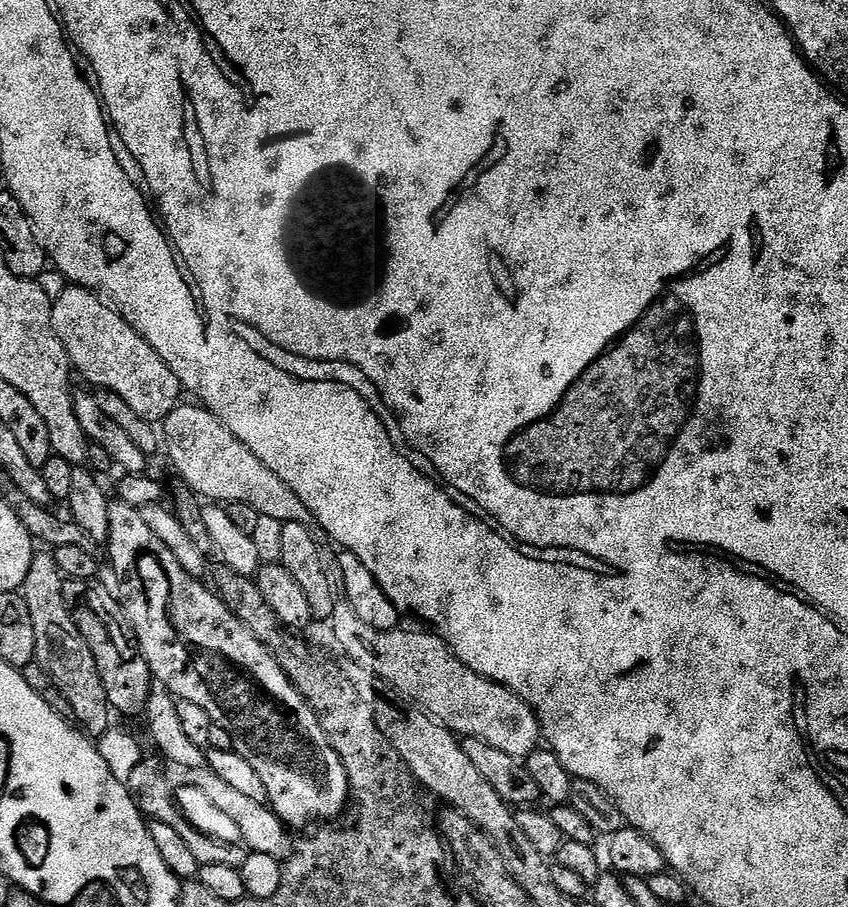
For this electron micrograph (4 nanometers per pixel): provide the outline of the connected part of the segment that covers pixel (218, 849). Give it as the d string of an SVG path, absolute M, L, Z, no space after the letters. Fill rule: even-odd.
M142 758L138 762L138 766L134 770L134 774L130 774L130 778L126 781L128 792L132 799L135 800L137 808L148 820L157 820L158 822L166 822L166 826L172 827L177 834L182 837L186 846L190 846L190 851L194 854L194 858L199 864L209 864L210 866L234 866L240 868L246 862L248 852L245 851L239 843L236 844L219 844L212 836L207 836L204 832L192 828L192 824L186 817L180 813L178 805L172 801L174 789L164 777L164 768L159 759L148 760Z

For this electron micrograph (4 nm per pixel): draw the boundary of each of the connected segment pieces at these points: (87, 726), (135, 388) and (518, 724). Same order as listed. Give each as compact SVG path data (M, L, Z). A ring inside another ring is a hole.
M55 555L34 556L22 587L22 595L26 606L30 606L30 622L34 622L35 663L40 664L42 670L50 674L54 686L58 686L58 690L66 694L66 702L70 702L72 711L71 719L89 737L99 738L113 723L114 713L112 707L108 705L106 686L102 682L98 662L86 638L82 638L72 612L66 606L64 581L56 565Z
M68 286L54 300L52 325L68 351L71 367L75 371L77 368L90 383L97 384L97 389L121 396L126 406L143 420L163 422L181 403L180 383L167 362L97 293Z
M343 598L334 610L330 627L351 663L361 664L366 670L378 674L401 696L420 705L432 719L440 721L451 732L464 738L473 736L482 742L490 742L494 750L502 750L502 754L517 758L528 757L541 743L540 723L536 721L532 707L509 688L470 670L470 666L463 664L431 631L379 632L366 626Z

